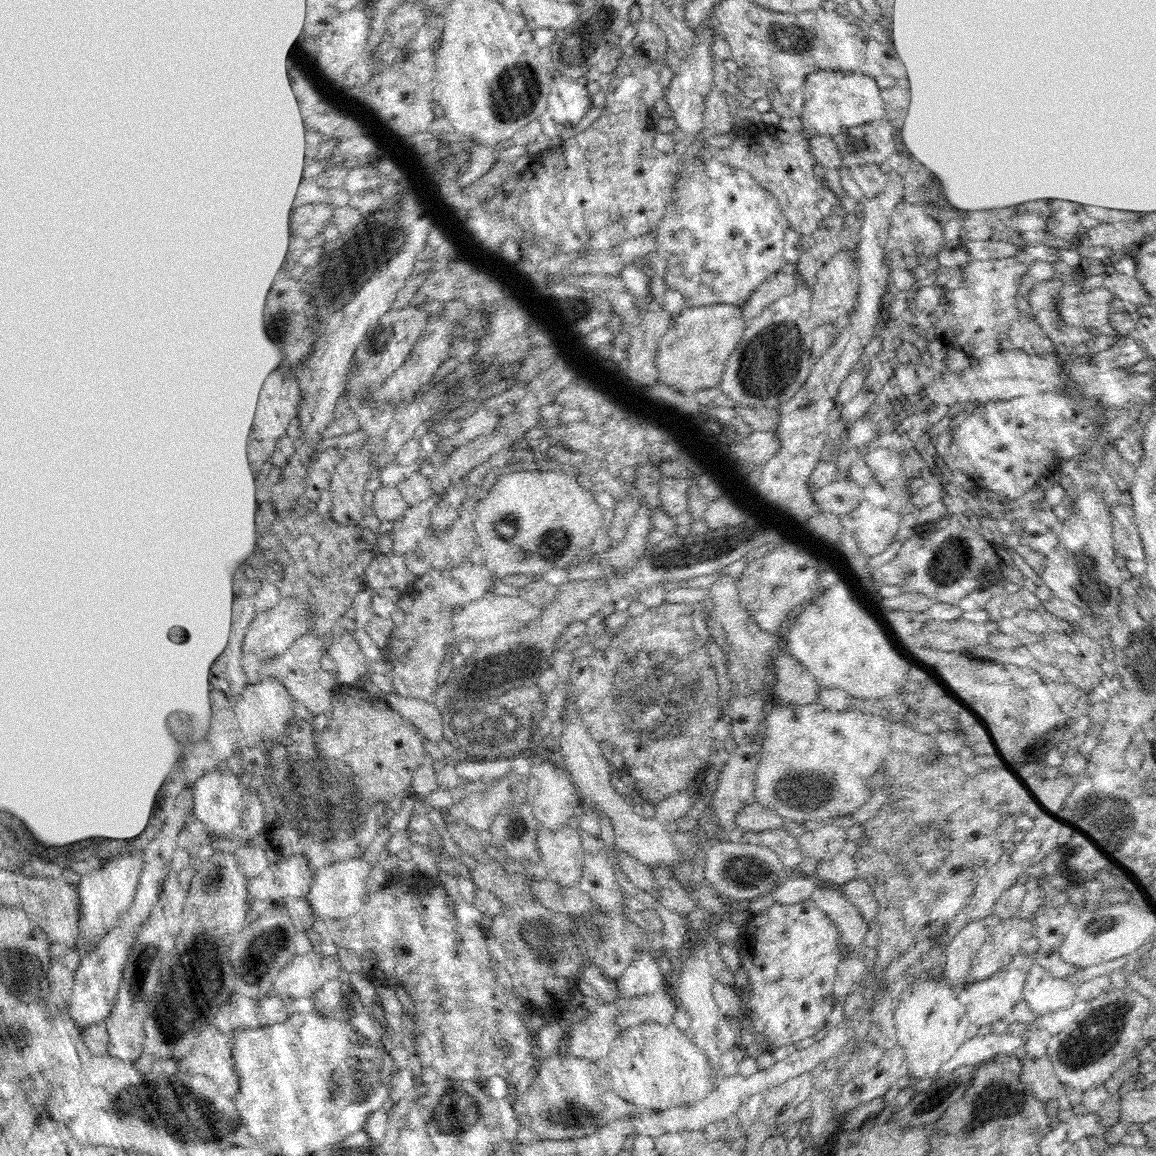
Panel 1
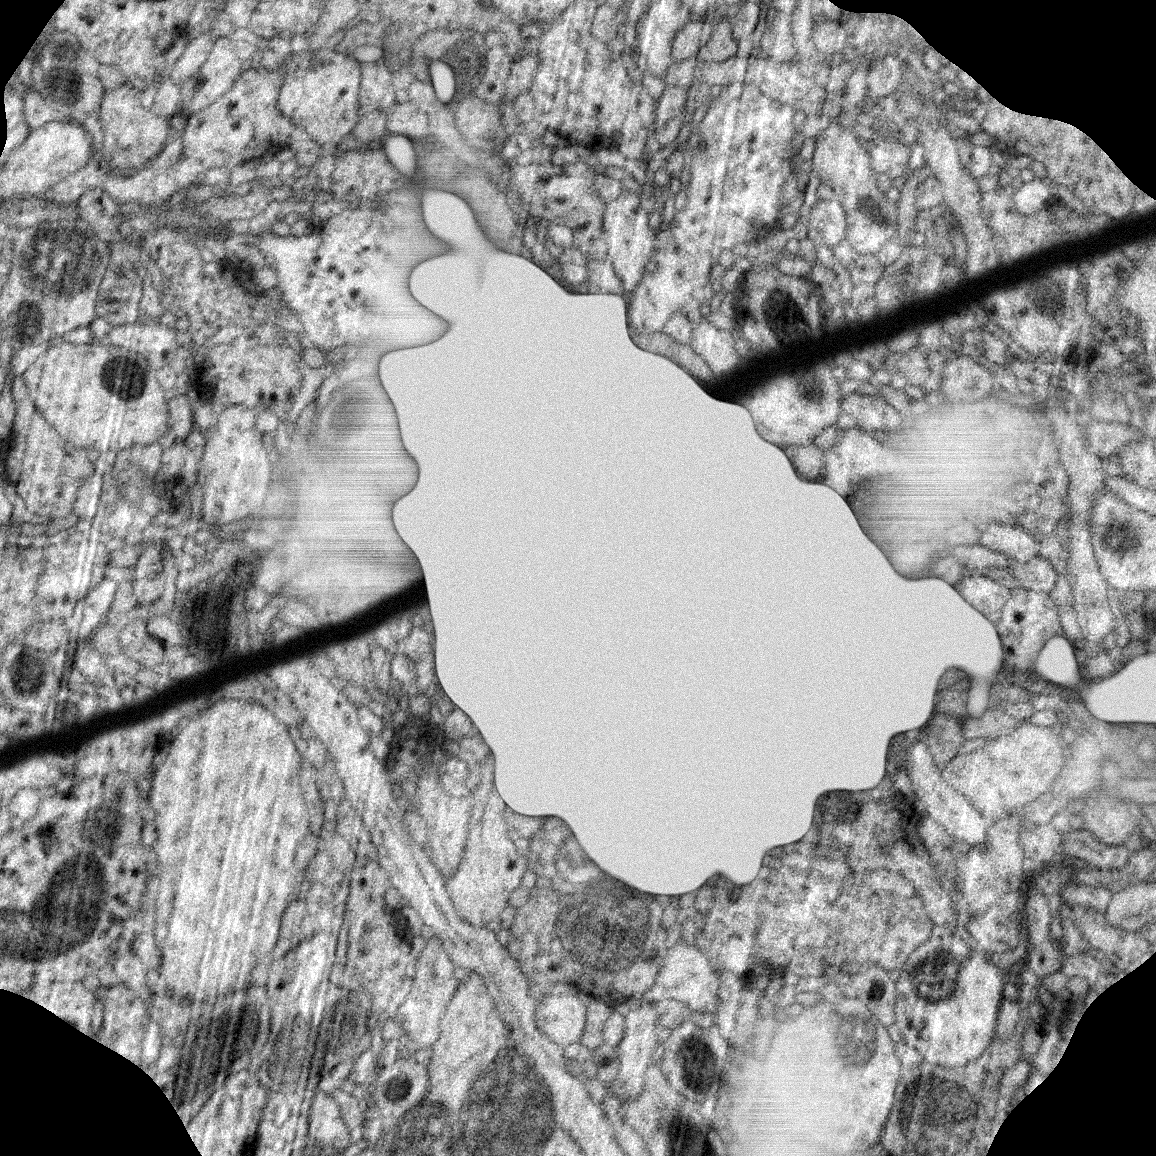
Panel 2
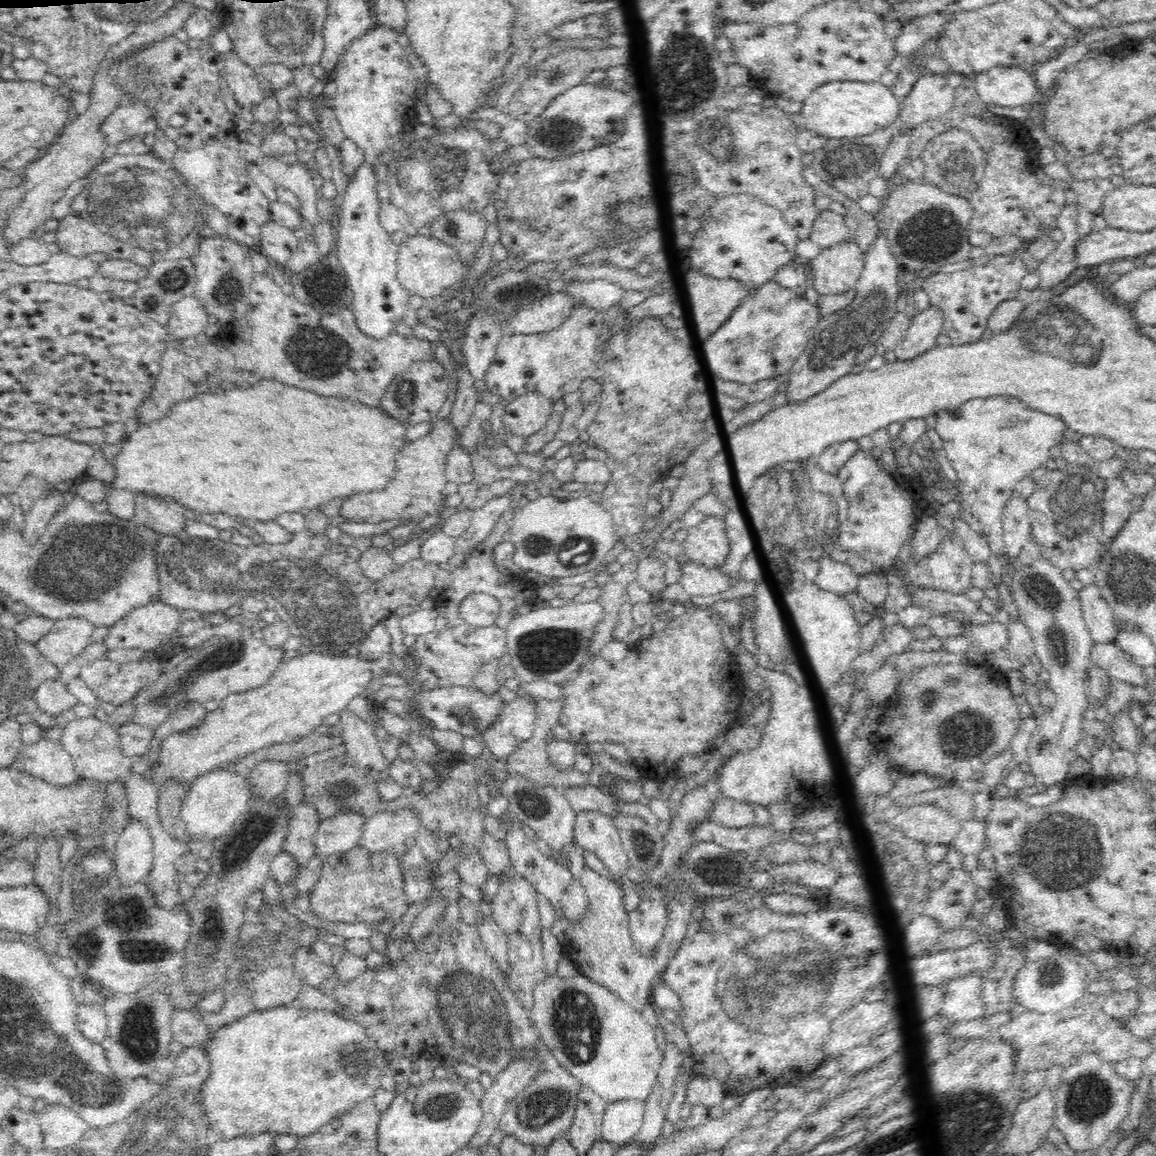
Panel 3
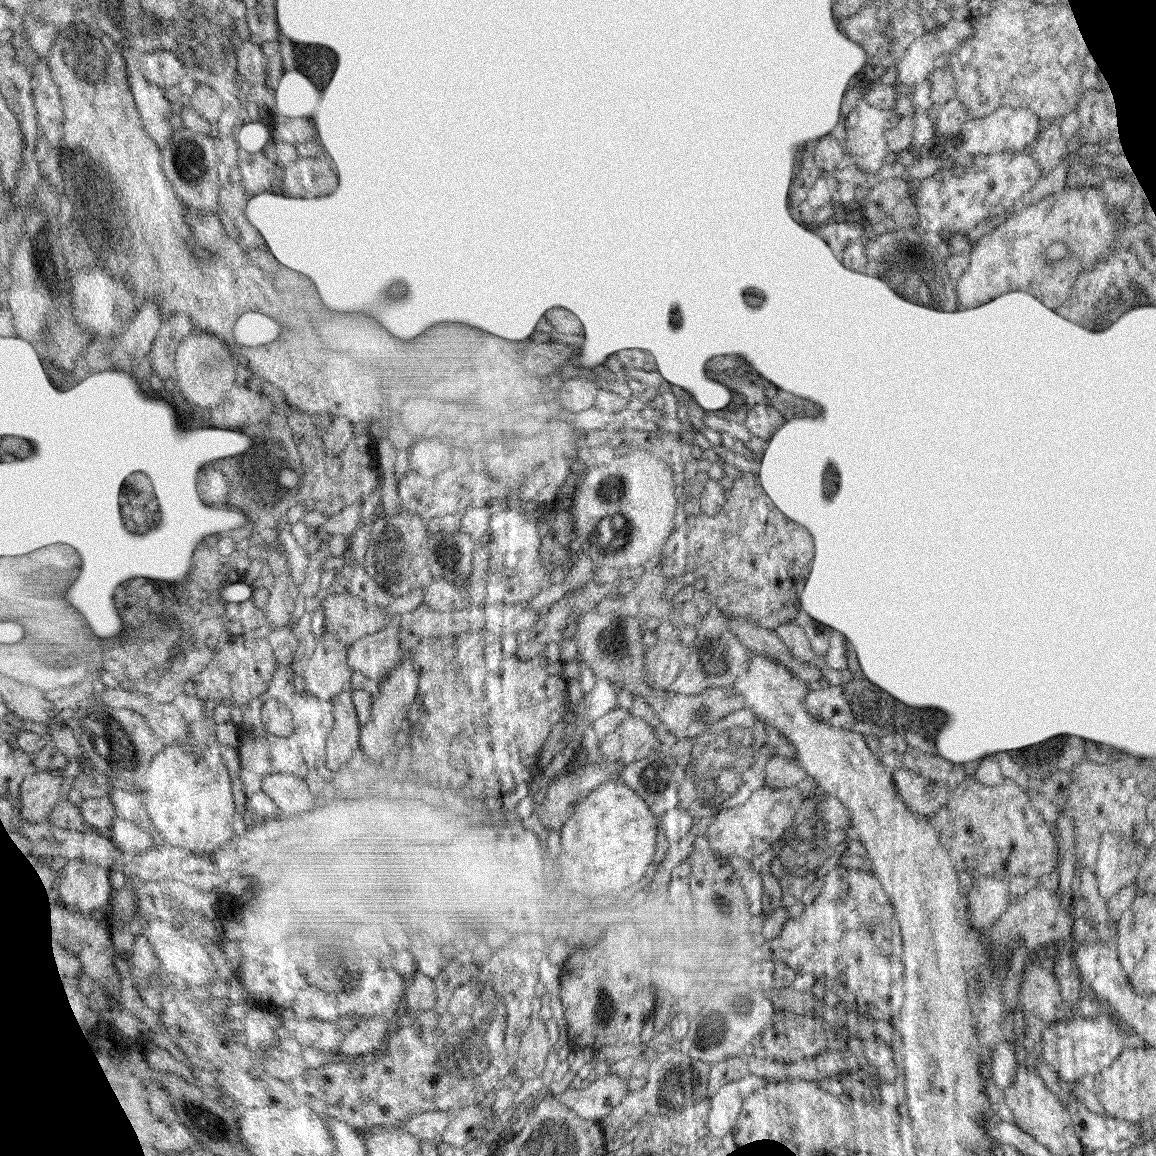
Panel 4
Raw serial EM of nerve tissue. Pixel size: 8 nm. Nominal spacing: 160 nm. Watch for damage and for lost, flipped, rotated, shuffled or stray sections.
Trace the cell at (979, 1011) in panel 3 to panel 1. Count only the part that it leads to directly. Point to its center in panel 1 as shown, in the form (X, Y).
(1048, 996)

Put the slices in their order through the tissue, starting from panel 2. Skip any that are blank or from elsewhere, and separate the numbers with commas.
2, 1, 4, 3

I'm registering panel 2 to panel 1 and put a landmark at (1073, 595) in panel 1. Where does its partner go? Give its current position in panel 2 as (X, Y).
(884, 247)

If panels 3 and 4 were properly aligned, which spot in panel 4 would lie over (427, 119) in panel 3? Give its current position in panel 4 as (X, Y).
(952, 267)

